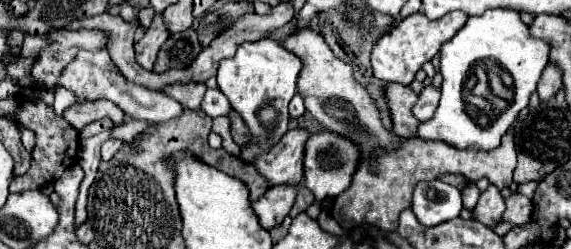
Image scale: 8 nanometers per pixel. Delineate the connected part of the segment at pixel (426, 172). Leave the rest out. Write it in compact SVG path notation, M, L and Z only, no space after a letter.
M304 28L296 34L284 38L284 48L296 54L302 60L302 70L298 76L298 94L304 98L306 110L322 122L326 130L344 134L352 138L360 146L360 166L352 178L352 184L344 194L336 196L330 216L342 228L354 228L360 224L378 226L382 232L394 232L398 228L398 214L404 208L410 208L412 200L412 186L420 180L434 180L438 174L462 174L464 178L476 182L480 178L488 178L498 190L504 190L512 184L512 172L516 168L516 146L514 136L519 127L512 134L506 134L496 150L480 150L480 148L452 148L442 142L420 142L420 140L406 140L396 138L396 146L390 142L394 136L386 130L378 118L378 108L366 94L366 90L354 80L352 66L334 58L330 46L324 38Z

